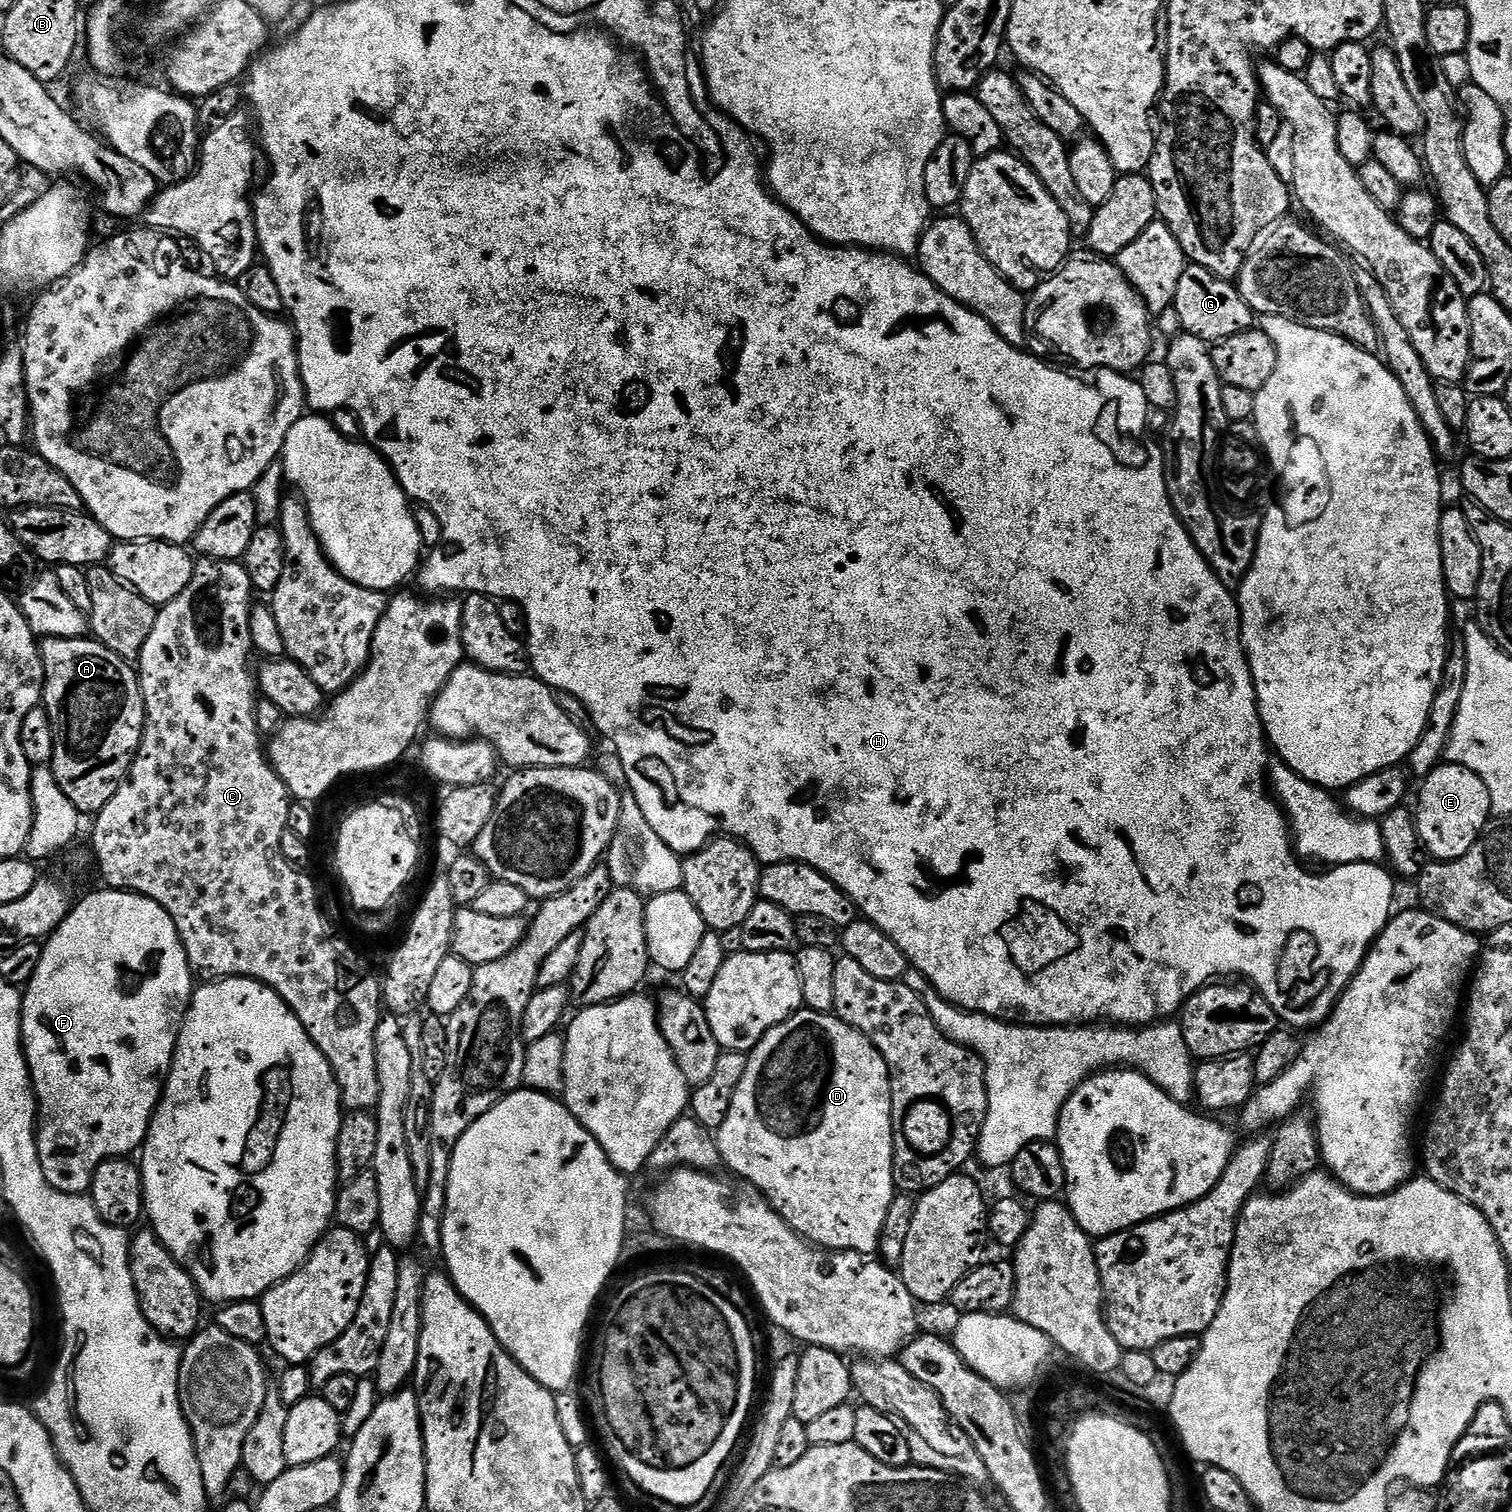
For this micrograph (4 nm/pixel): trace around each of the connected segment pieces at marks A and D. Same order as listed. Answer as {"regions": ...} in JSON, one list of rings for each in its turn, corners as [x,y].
{"regions":[[[[57,636],[47,637],[40,644],[40,657],[44,663],[44,695],[42,706],[50,714],[52,725],[54,726],[54,758],[51,762],[51,770],[54,778],[58,778],[58,786],[62,786],[62,794],[74,802],[74,806],[81,814],[95,814],[101,812],[118,794],[120,785],[128,779],[128,771],[132,769],[132,761],[136,759],[136,752],[140,748],[140,743],[144,737],[144,695],[140,689],[140,678],[137,669],[129,661],[122,659],[118,654],[114,654],[106,645],[101,644],[95,638],[58,638]]],[[[801,1010],[793,1014],[790,1018],[783,1020],[778,1026],[774,1026],[767,1032],[764,1037],[758,1042],[758,1046],[754,1046],[752,1051],[747,1053],[748,1065],[746,1066],[746,1074],[742,1074],[742,1082],[738,1082],[738,1090],[734,1090],[734,1102],[730,1102],[730,1114],[726,1114],[726,1122],[722,1122],[720,1128],[715,1129],[714,1135],[716,1138],[716,1145],[720,1151],[721,1161],[732,1172],[737,1172],[741,1176],[741,1181],[747,1182],[751,1187],[755,1188],[757,1192],[761,1193],[765,1200],[771,1204],[772,1209],[780,1215],[790,1227],[795,1230],[798,1235],[803,1236],[809,1244],[821,1249],[831,1250],[834,1252],[858,1252],[861,1254],[872,1254],[880,1247],[880,1231],[886,1222],[886,1210],[890,1210],[890,1202],[896,1195],[898,1189],[894,1182],[894,1174],[892,1173],[892,1091],[890,1090],[890,1078],[888,1077],[888,1067],[882,1058],[882,1054],[878,1054],[878,1050],[871,1044],[865,1036],[858,1030],[854,1030],[846,1022],[842,1022],[835,1014],[826,1012],[810,1012]]]]}

